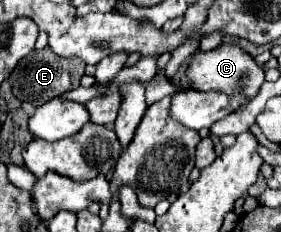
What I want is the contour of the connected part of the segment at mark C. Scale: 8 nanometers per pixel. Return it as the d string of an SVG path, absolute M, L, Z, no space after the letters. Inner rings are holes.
M222 45L208 53L198 51L190 61L188 77L190 83L200 91L216 89L224 93L242 93L246 101L250 101L252 97L258 95L258 89L264 83L264 67L258 67L254 59L248 53L244 53L238 45Z

